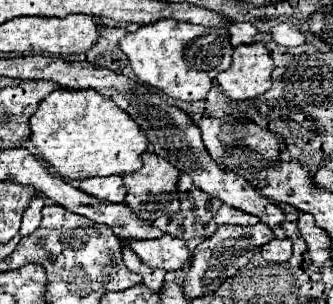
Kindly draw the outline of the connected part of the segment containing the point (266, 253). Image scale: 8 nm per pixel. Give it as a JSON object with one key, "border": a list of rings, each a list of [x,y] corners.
{"border":[[[275,238],[269,244],[261,246],[261,256],[267,262],[285,262],[291,258],[291,240],[289,238]]]}

